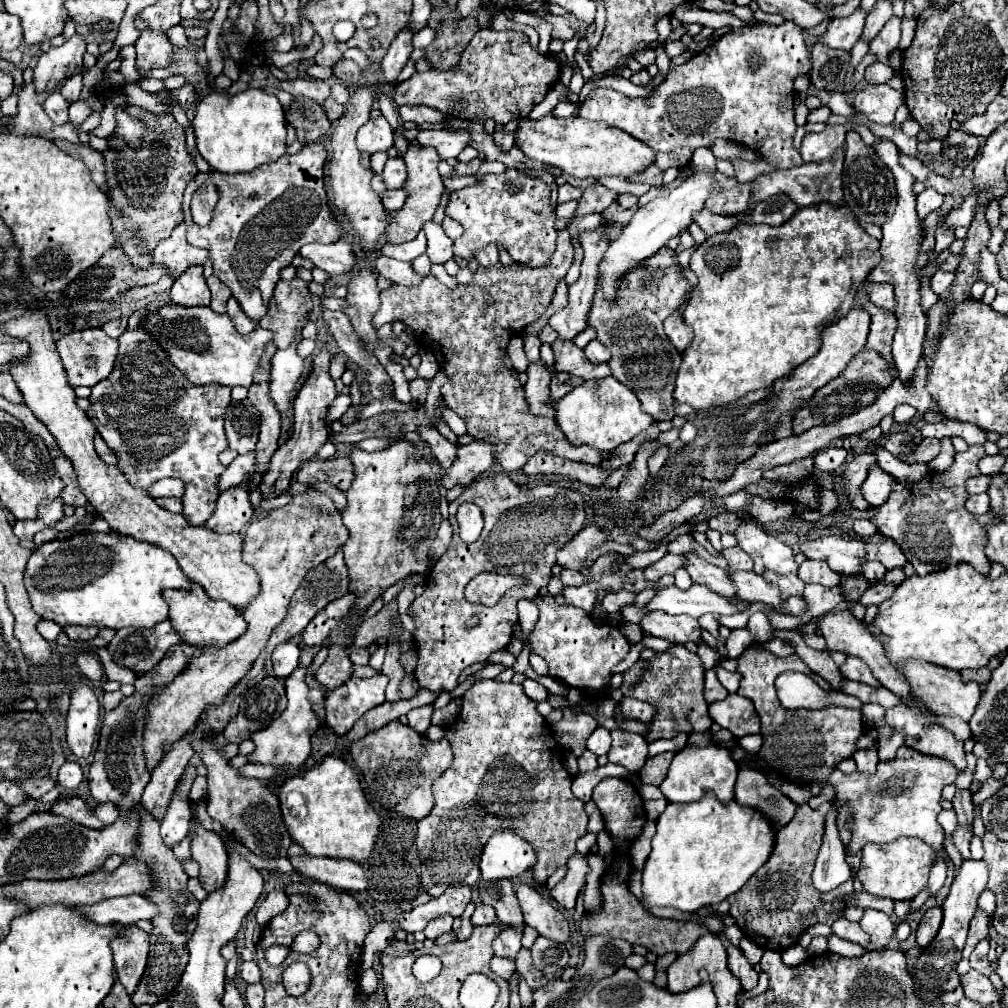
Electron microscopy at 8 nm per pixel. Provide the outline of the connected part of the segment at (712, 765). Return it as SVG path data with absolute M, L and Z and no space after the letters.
M686 746L684 750L680 750L674 756L670 770L668 770L668 776L660 784L660 790L668 802L696 802L708 790L716 798L720 798L722 804L728 804L734 798L736 774L738 774L738 764L732 760L732 756L726 748L720 748L720 746L708 746L708 748Z

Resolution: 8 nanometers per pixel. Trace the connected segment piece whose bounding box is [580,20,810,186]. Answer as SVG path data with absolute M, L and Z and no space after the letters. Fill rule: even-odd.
M790 20L780 26L758 24L730 30L688 62L672 68L650 98L632 100L622 92L598 88L586 96L580 118L606 122L656 150L656 162L644 170L640 178L632 178L632 182L660 186L668 166L686 166L696 148L710 146L716 138L747 146L780 170L800 166L800 152L796 160L796 150L792 146L796 130L796 94L792 80L810 70L810 54L802 34L802 28ZM752 52L762 56L760 72L750 70L748 56Z

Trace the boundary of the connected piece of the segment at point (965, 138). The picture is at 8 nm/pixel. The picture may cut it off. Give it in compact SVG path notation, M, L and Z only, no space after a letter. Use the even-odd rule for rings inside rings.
M950 130L948 138L942 142L940 160L948 170L954 166L964 168L974 160L980 148L982 148L982 140L978 136L962 130Z

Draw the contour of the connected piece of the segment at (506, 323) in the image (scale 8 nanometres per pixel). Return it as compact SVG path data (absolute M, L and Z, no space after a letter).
M560 230L556 252L542 268L526 268L516 262L510 266L480 266L474 272L472 284L458 284L454 290L448 290L434 276L426 276L420 286L392 286L380 292L382 304L374 316L374 326L380 328L382 324L400 318L414 330L416 344L434 350L440 372L452 380L452 384L442 388L446 406L464 418L468 434L496 446L496 458L508 474L520 470L538 450L548 450L574 462L602 462L600 450L568 442L552 418L536 418L528 412L524 388L506 356L506 346L512 334L544 314L558 280L566 276L568 268L570 234L568 230Z

